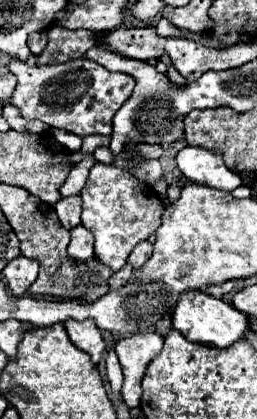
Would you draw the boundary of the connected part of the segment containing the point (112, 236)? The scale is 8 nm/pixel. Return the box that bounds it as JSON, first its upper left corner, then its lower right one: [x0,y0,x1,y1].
[82,162,162,272]

